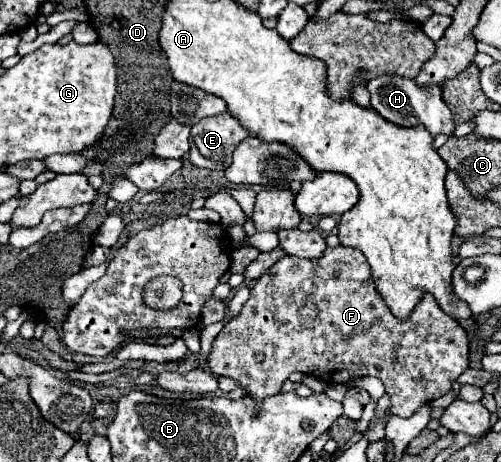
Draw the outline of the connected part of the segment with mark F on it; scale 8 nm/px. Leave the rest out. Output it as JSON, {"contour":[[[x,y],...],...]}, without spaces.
{"contour":[[[337,245],[327,247],[323,257],[315,261],[303,257],[281,257],[251,289],[249,301],[241,313],[225,323],[221,333],[213,341],[213,349],[207,357],[209,367],[217,375],[233,377],[239,385],[247,387],[255,399],[265,399],[281,391],[281,385],[293,371],[315,375],[327,383],[351,383],[357,377],[373,375],[385,385],[391,395],[391,413],[399,417],[413,415],[423,403],[429,403],[451,389],[451,383],[469,365],[469,339],[467,331],[453,317],[445,315],[431,293],[415,305],[407,319],[397,319],[379,297],[371,267],[357,249]]]}

